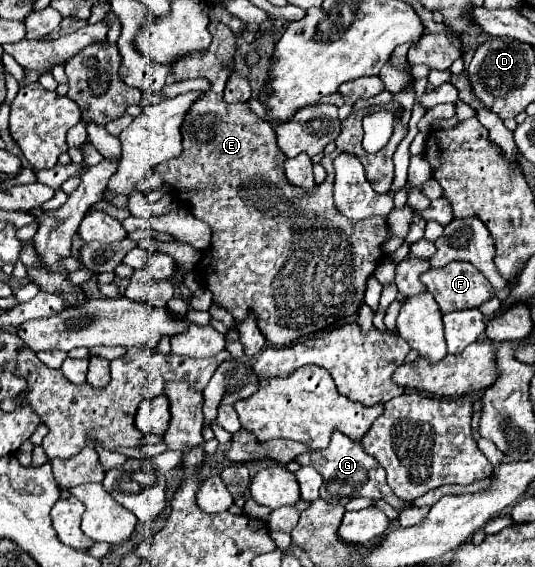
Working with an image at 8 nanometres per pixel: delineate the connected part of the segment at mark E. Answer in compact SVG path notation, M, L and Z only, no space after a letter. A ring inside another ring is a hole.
M211 23L213 41L205 53L191 53L189 57L179 59L173 65L175 79L193 79L207 77L211 81L211 91L207 91L187 113L181 133L183 133L183 153L177 159L169 159L157 165L161 179L173 185L177 199L189 203L189 209L195 217L209 223L213 237L209 249L203 251L195 273L203 281L203 285L213 293L213 301L225 307L237 323L241 323L249 311L257 315L259 329L273 345L289 345L295 339L321 331L335 321L351 317L363 305L365 281L373 275L375 267L381 263L383 253L381 245L391 237L386 217L369 217L362 222L353 223L343 217L333 203L333 159L341 153L353 153L362 160L365 175L377 193L387 193L393 183L393 153L401 139L407 135L407 127L401 121L395 123L395 133L385 145L385 149L377 153L367 153L361 147L363 127L361 119L371 109L361 109L351 113L341 123L341 133L335 139L337 149L323 157L323 167L327 171L327 179L323 185L317 185L311 193L301 193L297 187L287 183L285 177L285 155L277 147L275 131L269 121L257 117L247 103L225 103L223 89L229 77L229 71L223 65L233 63L235 55L235 33L223 23Z

